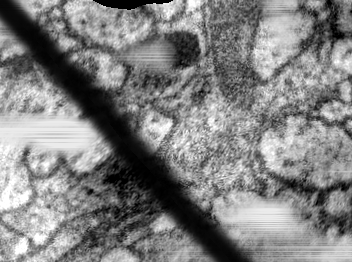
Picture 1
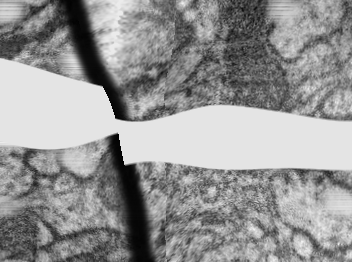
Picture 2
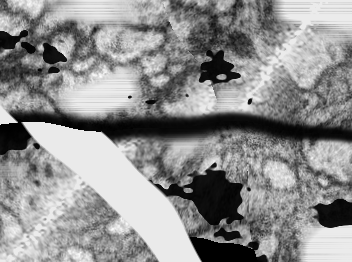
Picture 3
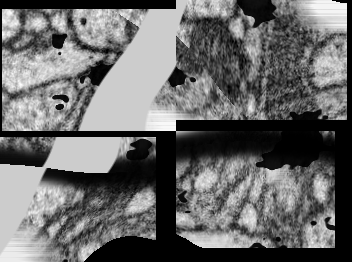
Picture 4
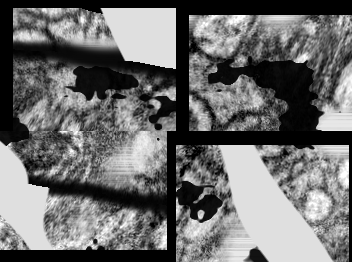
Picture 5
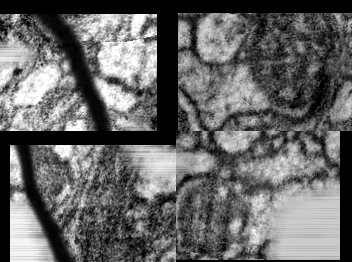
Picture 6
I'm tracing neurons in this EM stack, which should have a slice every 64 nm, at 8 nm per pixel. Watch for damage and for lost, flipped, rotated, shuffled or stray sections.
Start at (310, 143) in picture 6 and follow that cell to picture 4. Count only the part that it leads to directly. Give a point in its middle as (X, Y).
(60, 24)

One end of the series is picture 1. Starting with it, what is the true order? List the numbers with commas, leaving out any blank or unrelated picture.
1, 3, 2, 4, 5, 6

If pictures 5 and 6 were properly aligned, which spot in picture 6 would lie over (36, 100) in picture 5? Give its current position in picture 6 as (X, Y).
(228, 234)

